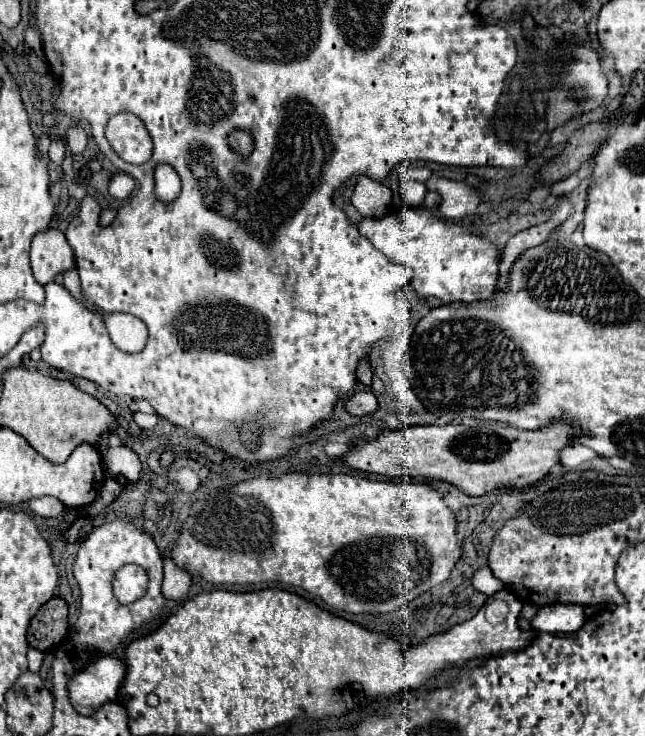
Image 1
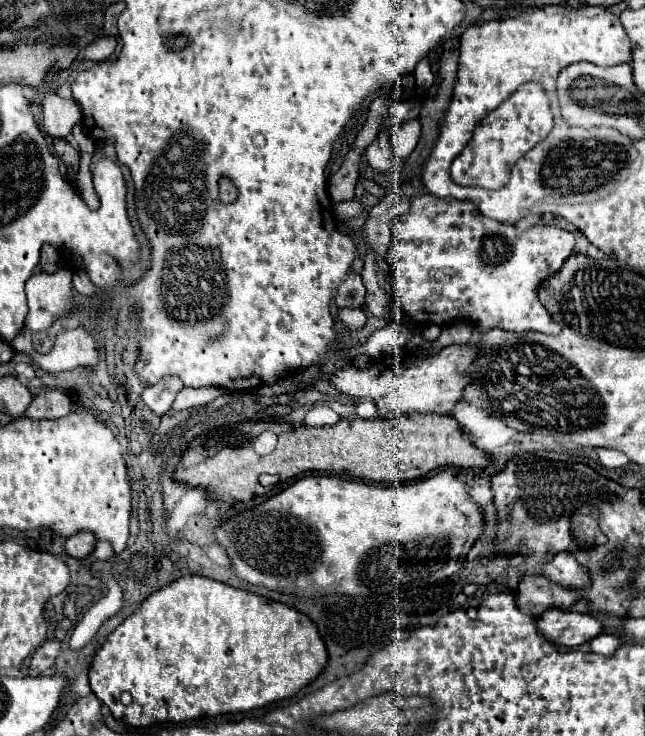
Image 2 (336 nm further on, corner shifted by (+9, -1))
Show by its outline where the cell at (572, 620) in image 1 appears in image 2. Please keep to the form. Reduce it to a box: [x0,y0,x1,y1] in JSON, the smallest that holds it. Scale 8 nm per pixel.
[590,633,622,657]

